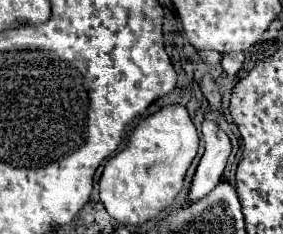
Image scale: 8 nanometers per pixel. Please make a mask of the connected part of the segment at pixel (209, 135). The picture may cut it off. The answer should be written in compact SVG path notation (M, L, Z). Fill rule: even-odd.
M203 120L201 134L205 140L205 152L201 156L201 162L197 166L197 172L193 176L193 184L189 190L189 200L197 202L199 198L207 196L223 176L227 158L231 154L231 142L229 136L223 132L221 126L217 126L211 120Z

